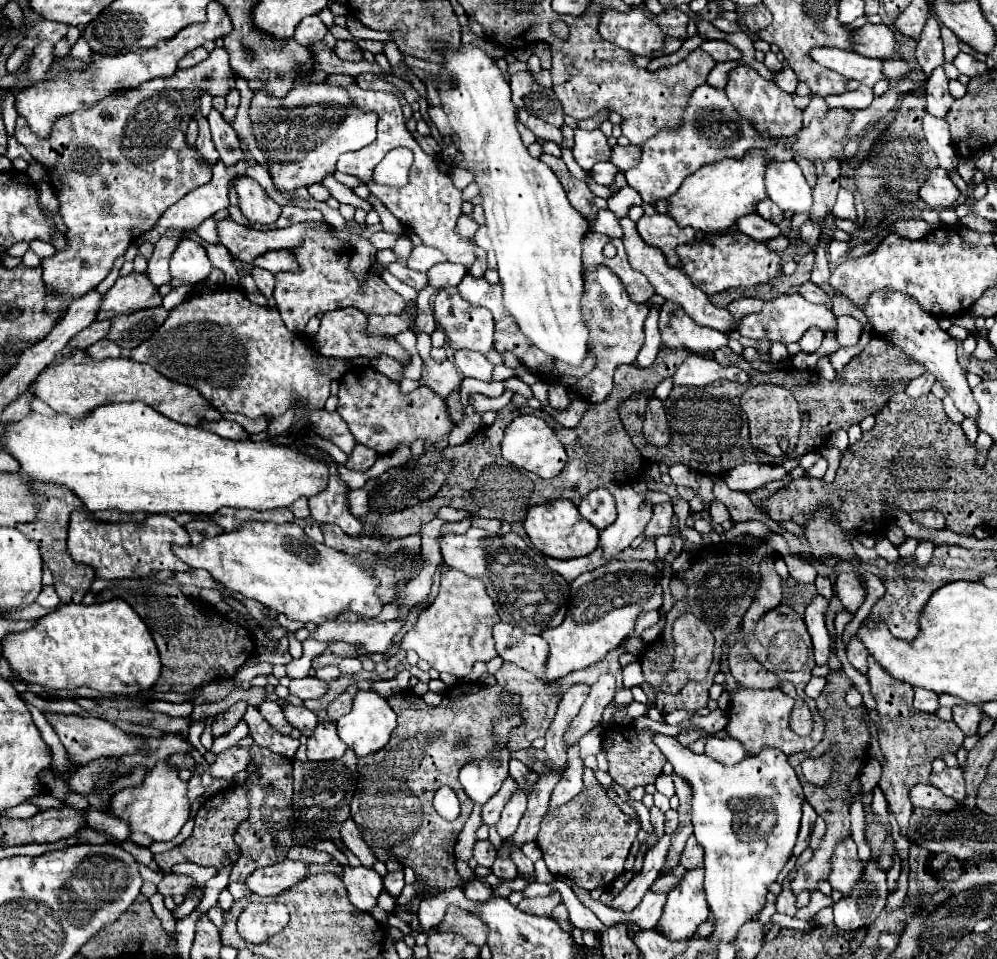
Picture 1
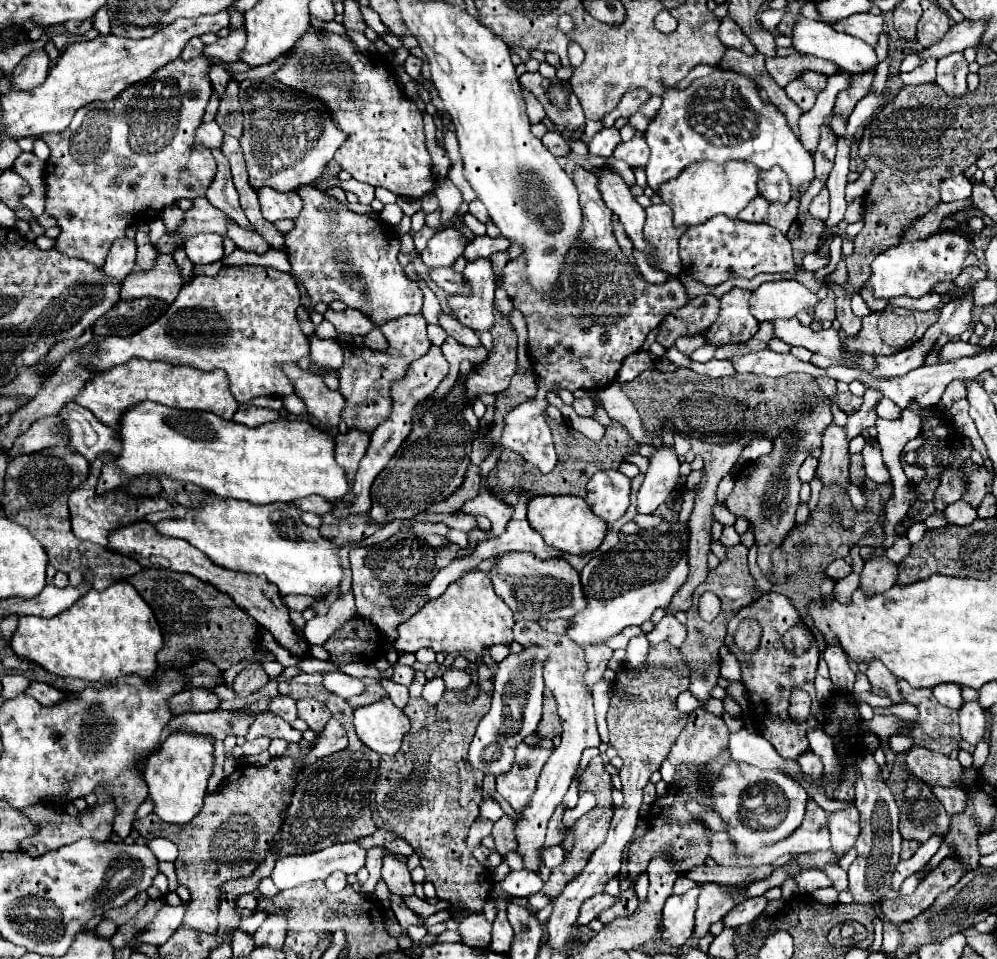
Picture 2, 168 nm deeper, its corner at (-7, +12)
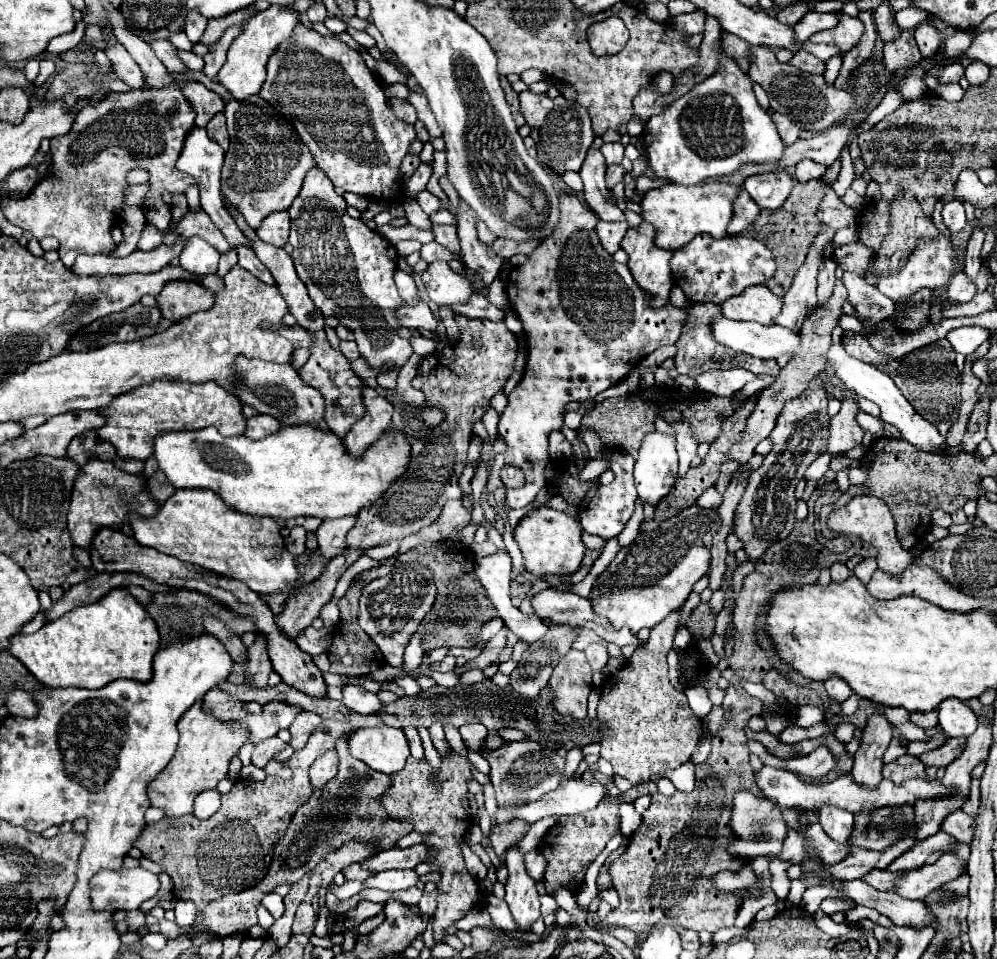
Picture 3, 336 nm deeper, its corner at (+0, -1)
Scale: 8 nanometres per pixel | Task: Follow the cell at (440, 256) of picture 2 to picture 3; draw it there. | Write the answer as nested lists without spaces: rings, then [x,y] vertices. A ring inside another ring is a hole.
[[[445,260],[431,262],[429,268],[423,272],[421,280],[423,280],[425,288],[427,288],[429,298],[439,306],[443,306],[443,304],[447,304],[447,306],[459,304],[465,298],[469,298],[471,292],[473,292],[471,284],[463,276],[455,274],[447,266]]]

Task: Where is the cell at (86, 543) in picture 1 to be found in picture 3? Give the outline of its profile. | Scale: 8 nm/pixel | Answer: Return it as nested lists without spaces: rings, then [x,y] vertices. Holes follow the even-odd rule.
[[[91,458],[85,466],[81,466],[77,480],[73,484],[71,508],[67,514],[67,528],[77,548],[91,550],[93,538],[99,528],[115,528],[121,530],[129,512],[137,512],[143,518],[151,518],[157,512],[157,504],[145,492],[145,478],[127,474],[113,466],[113,462],[101,462]]]

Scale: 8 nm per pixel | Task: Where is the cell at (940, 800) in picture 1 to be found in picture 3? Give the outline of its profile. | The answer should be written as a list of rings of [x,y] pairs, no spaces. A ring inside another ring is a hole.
[[[955,810],[955,812],[951,812],[943,820],[941,830],[947,832],[947,834],[951,834],[953,838],[957,838],[959,842],[969,844],[973,840],[973,828],[971,828],[971,824],[973,824],[971,816],[967,816],[963,810]]]

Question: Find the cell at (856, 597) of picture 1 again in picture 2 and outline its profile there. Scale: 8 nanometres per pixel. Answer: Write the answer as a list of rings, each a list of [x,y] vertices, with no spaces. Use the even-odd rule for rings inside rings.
[[[888,557],[868,559],[860,573],[860,589],[864,589],[870,595],[884,593],[892,585],[896,585],[896,579],[898,579],[898,565],[894,565]]]

